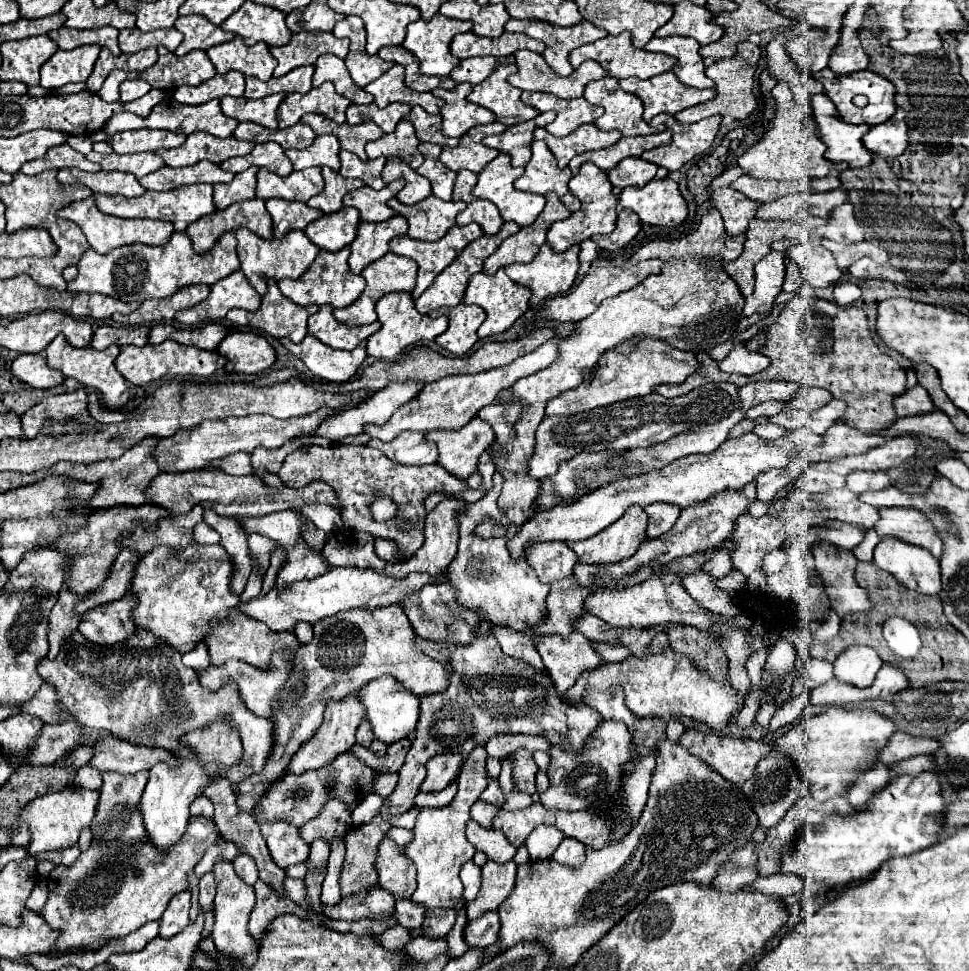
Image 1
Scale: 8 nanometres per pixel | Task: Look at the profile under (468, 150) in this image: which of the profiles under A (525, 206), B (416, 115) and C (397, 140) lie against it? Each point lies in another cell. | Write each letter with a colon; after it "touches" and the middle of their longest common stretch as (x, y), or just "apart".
A: touches (489, 162)
B: touches (451, 146)
C: apart

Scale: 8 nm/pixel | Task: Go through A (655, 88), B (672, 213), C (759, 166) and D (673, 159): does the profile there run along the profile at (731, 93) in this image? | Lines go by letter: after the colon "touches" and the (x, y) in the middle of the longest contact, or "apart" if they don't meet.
A: touches (698, 104)
B: apart
C: apart
D: touches (695, 121)

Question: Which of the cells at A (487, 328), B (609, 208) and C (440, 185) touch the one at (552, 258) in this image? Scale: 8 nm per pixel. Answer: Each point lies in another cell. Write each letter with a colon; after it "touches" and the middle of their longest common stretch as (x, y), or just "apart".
A: touches (520, 284)
B: touches (560, 251)
C: apart

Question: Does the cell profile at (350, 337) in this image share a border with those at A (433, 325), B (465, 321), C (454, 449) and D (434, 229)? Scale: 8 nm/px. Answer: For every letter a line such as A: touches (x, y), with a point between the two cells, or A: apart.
A: touches (376, 331)
B: apart
C: apart
D: apart

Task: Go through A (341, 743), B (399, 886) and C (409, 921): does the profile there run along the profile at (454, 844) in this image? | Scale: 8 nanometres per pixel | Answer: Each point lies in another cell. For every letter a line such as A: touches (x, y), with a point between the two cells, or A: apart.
A: apart
B: touches (415, 872)
C: touches (417, 904)

